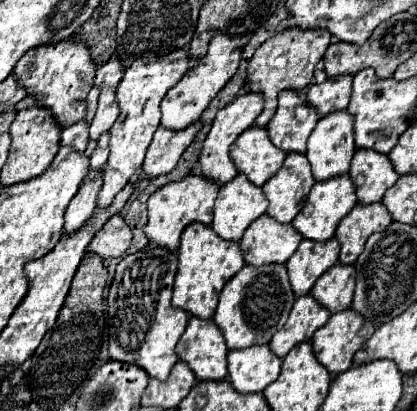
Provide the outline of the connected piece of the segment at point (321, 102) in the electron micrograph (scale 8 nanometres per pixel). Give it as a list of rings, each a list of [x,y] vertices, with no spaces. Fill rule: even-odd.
[[[342,74],[336,78],[326,78],[322,84],[312,84],[308,90],[308,104],[316,106],[320,116],[334,110],[344,110],[348,106],[352,92],[352,76]]]

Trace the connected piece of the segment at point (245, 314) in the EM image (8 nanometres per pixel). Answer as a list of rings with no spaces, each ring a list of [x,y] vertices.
[[[246,264],[224,286],[212,320],[222,330],[230,350],[248,348],[254,344],[268,344],[274,332],[278,332],[286,324],[294,300],[296,296],[290,288],[284,264],[264,264],[264,266]]]

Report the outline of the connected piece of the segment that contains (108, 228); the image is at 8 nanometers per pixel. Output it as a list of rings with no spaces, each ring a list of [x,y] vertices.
[[[112,216],[104,224],[104,228],[92,238],[92,242],[88,244],[86,250],[98,254],[104,260],[118,258],[128,250],[130,240],[132,240],[132,232],[130,232],[128,224],[124,222],[124,218]]]

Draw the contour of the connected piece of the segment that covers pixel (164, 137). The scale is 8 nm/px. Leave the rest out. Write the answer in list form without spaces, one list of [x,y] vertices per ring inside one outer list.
[[[198,122],[184,128],[184,132],[168,132],[166,128],[158,128],[152,138],[152,144],[146,150],[146,158],[142,164],[144,176],[156,178],[160,174],[172,172],[176,168],[178,158],[192,142],[192,136],[196,136],[196,128],[200,128]]]

